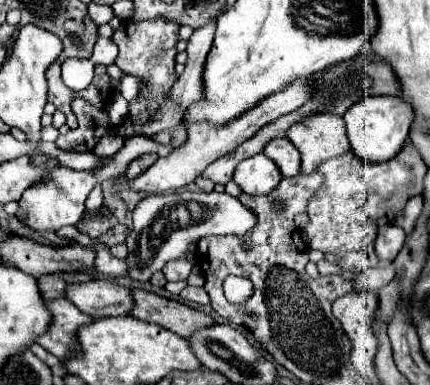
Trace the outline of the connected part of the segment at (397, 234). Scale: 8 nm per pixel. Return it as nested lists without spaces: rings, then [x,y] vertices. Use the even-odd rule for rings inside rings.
[[[385,225],[381,227],[381,231],[377,233],[377,239],[375,239],[375,251],[377,251],[377,257],[381,263],[391,263],[401,247],[405,245],[405,231],[397,225]]]

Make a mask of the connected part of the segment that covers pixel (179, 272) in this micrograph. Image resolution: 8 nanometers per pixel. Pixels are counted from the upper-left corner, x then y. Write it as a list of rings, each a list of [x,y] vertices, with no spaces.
[[[173,259],[169,261],[165,267],[163,267],[163,273],[167,277],[167,281],[185,281],[189,277],[193,269],[193,263],[191,261],[185,261],[185,259]]]

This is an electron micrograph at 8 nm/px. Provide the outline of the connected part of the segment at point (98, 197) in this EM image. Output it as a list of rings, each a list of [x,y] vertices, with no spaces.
[[[95,187],[95,189],[89,193],[89,197],[87,197],[85,209],[87,211],[95,211],[95,209],[99,209],[101,205],[103,205],[103,193],[101,193],[101,187]]]

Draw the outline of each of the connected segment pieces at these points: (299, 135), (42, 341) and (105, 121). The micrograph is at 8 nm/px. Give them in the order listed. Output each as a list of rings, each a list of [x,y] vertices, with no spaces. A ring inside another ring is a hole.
[[[311,113],[287,129],[287,139],[301,153],[301,173],[313,173],[325,159],[349,149],[347,129],[341,115]]]
[[[67,299],[45,301],[45,305],[51,311],[51,323],[47,331],[37,337],[37,343],[55,357],[65,359],[73,354],[73,347],[77,347],[77,327],[89,323],[91,319]]]
[[[73,101],[71,103],[73,113],[77,115],[79,127],[75,131],[69,131],[67,135],[57,137],[57,147],[65,151],[93,151],[97,141],[115,131],[115,125],[111,125],[109,115],[105,109],[93,109],[85,101]]]

